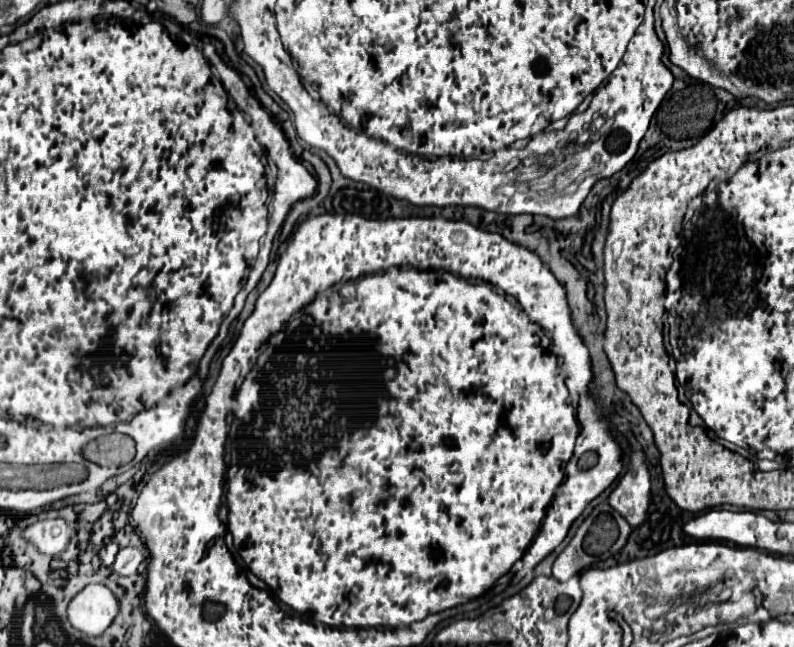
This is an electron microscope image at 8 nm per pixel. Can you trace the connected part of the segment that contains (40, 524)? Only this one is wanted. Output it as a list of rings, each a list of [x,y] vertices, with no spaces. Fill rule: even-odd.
[[[51,519],[51,521],[37,521],[29,525],[23,537],[31,541],[41,553],[49,557],[59,557],[71,541],[71,531],[65,519]]]

